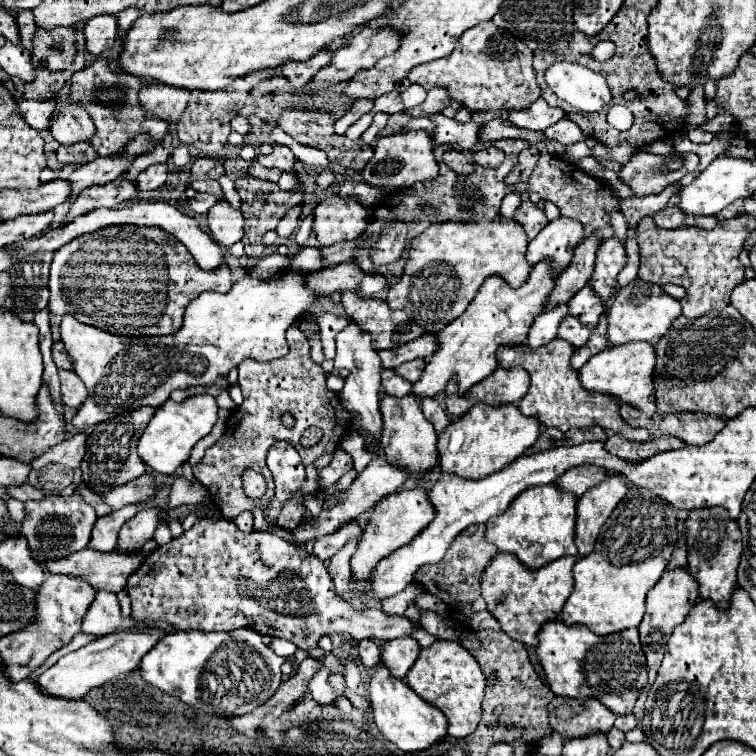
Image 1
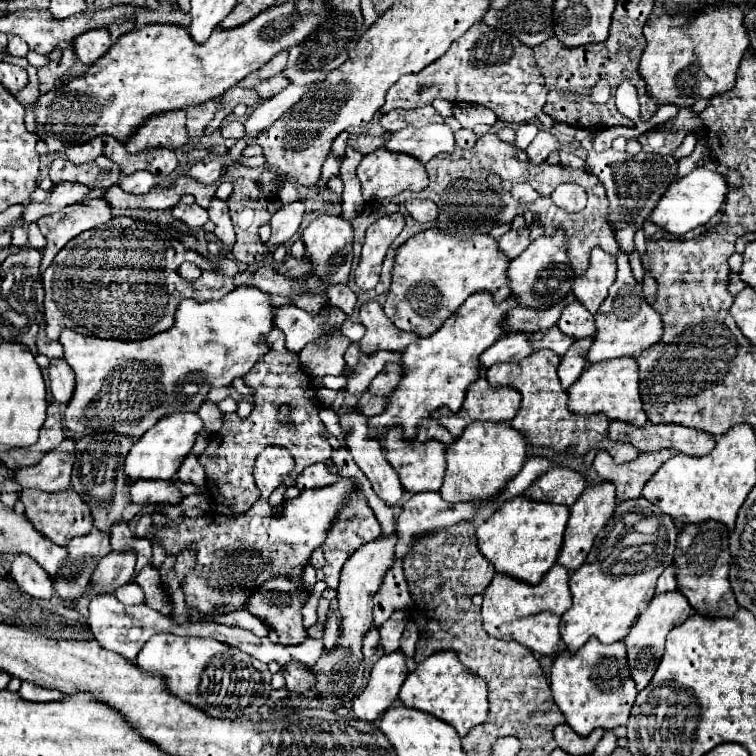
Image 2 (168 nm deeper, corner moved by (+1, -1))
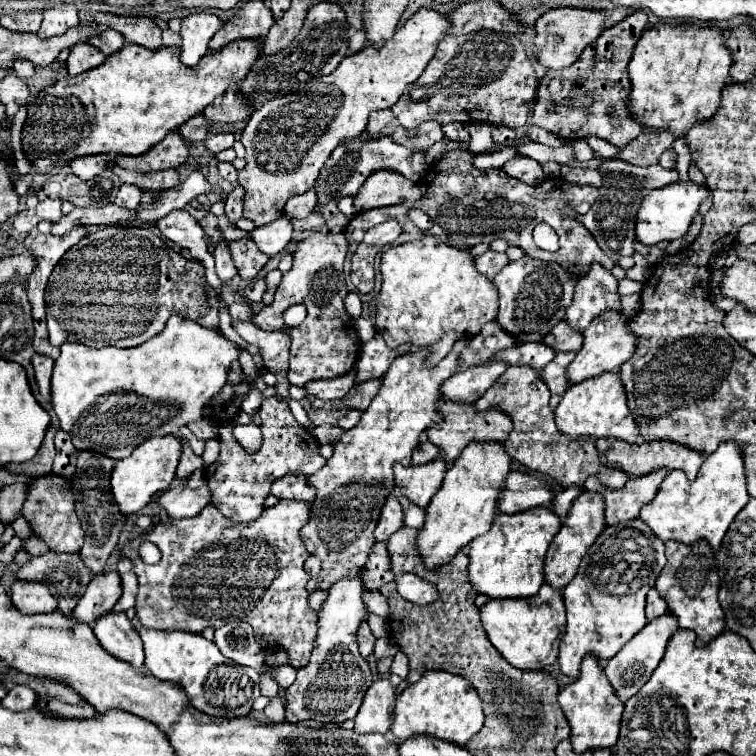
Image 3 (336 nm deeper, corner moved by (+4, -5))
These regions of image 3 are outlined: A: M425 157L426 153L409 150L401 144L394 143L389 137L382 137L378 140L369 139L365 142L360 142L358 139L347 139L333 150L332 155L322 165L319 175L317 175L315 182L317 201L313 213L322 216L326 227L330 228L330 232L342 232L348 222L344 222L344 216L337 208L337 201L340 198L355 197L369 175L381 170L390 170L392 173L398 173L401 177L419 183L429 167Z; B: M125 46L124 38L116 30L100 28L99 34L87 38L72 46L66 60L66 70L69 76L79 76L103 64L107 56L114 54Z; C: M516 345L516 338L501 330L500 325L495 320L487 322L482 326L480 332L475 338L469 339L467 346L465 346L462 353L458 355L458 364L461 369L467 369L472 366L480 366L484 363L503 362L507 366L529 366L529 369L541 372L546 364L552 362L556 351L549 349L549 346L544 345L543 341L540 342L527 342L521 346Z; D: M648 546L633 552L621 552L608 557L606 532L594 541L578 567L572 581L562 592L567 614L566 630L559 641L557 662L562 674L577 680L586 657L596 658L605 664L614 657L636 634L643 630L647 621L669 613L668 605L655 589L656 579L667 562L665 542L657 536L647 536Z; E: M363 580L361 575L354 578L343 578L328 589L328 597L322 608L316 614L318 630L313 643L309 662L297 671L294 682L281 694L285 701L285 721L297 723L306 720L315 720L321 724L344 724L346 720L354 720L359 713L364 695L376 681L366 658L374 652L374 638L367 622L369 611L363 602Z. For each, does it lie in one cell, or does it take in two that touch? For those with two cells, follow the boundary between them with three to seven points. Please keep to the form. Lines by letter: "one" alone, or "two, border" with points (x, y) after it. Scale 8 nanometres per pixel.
A: one
B: two, border (86, 40), (88, 44), (93, 45), (106, 57)
C: two, border (515, 346), (500, 349), (489, 362)
D: two, border (654, 588), (652, 587), (645, 596), (644, 614), (647, 620)
E: two, border (365, 620), (359, 624), (356, 630), (357, 648), (359, 653), (365, 658)

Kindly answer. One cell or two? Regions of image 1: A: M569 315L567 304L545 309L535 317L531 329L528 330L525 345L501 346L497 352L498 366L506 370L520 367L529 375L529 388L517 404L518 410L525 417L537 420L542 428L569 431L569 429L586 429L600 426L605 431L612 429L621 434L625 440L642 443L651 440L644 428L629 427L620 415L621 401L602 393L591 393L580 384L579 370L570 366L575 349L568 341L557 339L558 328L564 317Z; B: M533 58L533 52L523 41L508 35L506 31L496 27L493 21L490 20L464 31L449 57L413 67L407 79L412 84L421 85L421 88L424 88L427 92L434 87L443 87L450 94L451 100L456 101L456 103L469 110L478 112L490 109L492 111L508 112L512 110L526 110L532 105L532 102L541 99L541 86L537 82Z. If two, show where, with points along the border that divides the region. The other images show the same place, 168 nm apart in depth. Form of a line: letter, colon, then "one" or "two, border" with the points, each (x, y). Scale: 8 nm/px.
A: two, border (555, 338), (537, 348), (530, 348), (526, 344)
B: one

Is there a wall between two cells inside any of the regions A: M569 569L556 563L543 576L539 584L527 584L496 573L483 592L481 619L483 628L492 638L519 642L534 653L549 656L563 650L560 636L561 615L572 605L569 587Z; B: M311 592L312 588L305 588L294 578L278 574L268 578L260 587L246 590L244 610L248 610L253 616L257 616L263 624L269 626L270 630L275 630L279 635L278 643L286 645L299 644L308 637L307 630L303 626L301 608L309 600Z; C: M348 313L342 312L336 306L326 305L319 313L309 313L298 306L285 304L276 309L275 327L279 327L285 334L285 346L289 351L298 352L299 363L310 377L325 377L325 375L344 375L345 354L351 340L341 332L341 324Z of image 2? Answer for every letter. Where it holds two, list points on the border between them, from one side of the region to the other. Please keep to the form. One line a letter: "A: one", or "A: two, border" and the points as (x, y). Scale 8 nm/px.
A: one
B: one
C: two, border (339, 329), (332, 329), (311, 340), (298, 353)

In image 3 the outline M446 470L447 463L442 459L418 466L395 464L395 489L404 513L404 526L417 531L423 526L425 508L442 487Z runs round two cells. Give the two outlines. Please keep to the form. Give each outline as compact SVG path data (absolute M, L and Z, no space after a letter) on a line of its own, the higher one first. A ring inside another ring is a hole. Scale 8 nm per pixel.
M442 459L429 462L427 465L418 466L402 466L402 464L397 463L393 467L396 492L408 498L408 501L413 502L413 505L419 506L420 509L425 509L428 507L428 504L430 504L430 501L432 501L434 494L442 487L442 481L445 478L446 470L447 463Z
M397 494L397 499L404 513L404 526L418 531L424 524L425 509L413 505L413 502L409 502L408 498L399 494Z

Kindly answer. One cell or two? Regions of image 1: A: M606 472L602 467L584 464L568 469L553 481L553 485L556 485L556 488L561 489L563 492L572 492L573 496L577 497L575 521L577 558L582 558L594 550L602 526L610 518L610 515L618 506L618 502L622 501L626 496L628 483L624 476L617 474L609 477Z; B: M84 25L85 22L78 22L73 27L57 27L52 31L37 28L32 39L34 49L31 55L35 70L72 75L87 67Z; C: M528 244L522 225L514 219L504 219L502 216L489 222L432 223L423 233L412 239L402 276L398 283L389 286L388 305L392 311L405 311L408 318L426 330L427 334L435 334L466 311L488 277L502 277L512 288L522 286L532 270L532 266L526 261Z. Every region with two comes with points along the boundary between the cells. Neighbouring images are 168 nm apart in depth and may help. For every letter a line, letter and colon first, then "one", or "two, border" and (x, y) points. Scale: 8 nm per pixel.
A: two, border (606, 475), (598, 484), (592, 486), (577, 498)
B: one
C: one

